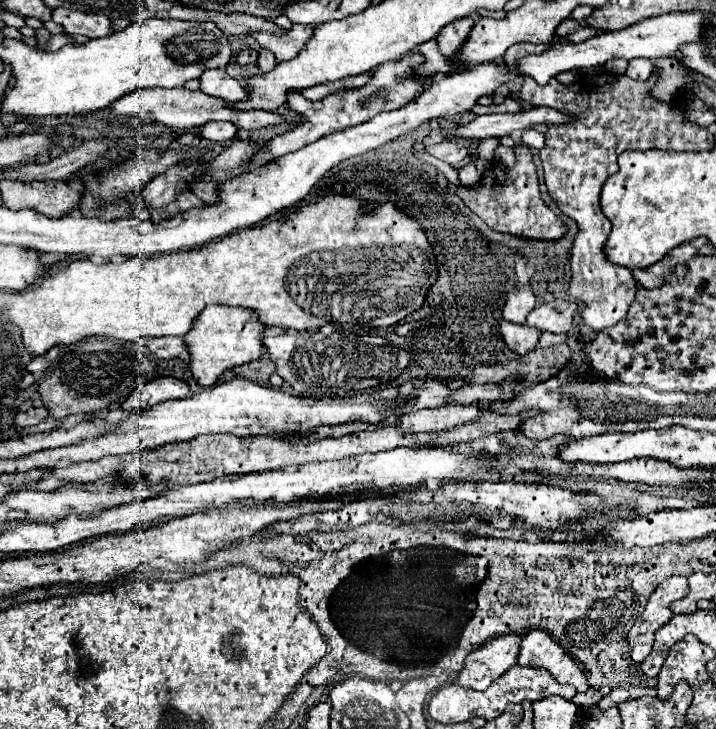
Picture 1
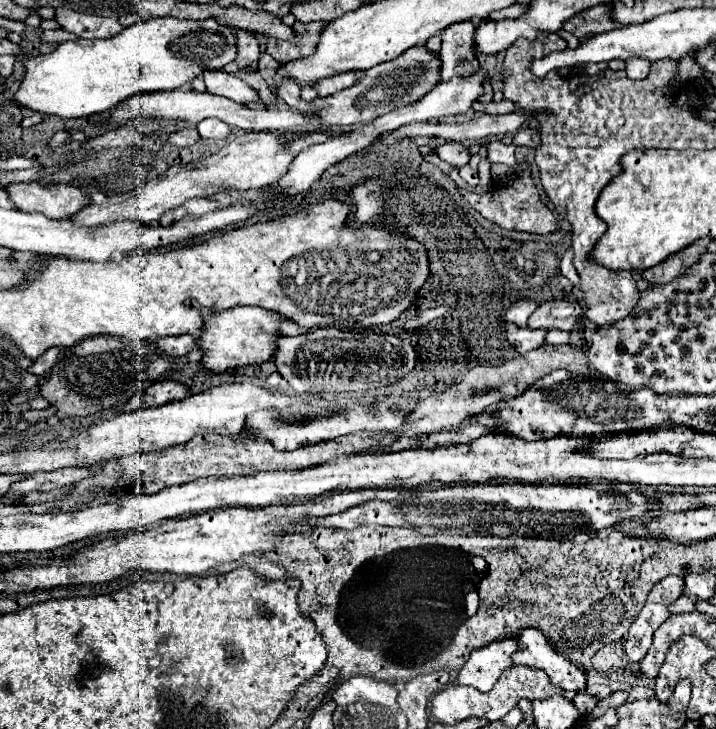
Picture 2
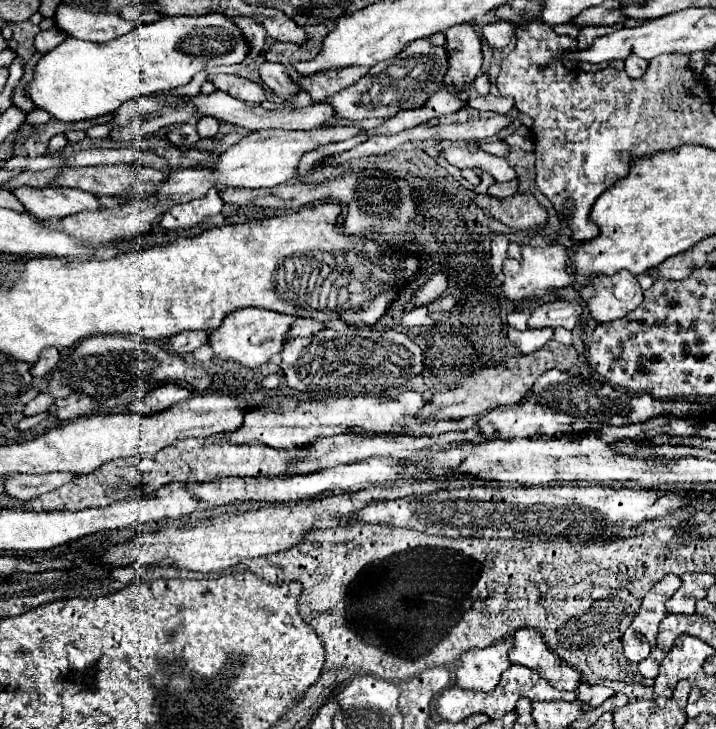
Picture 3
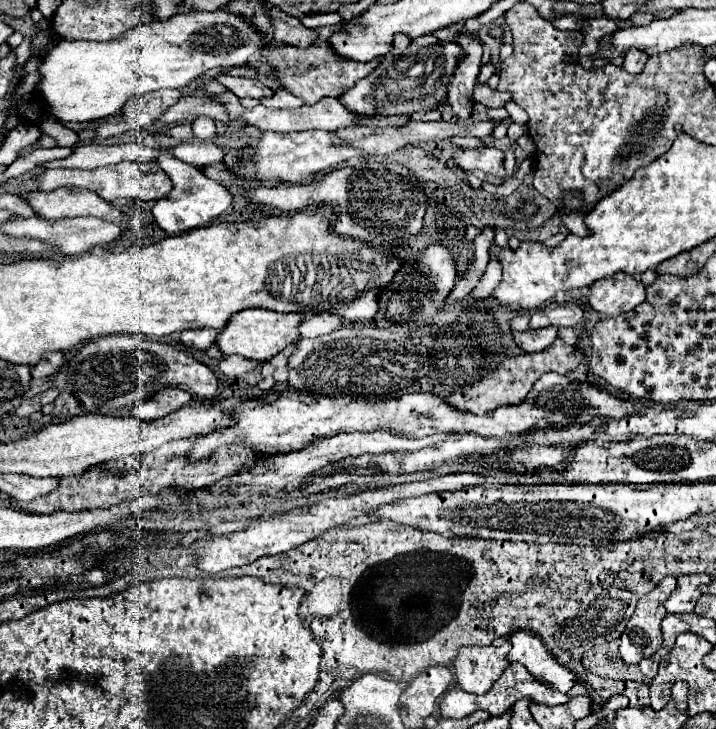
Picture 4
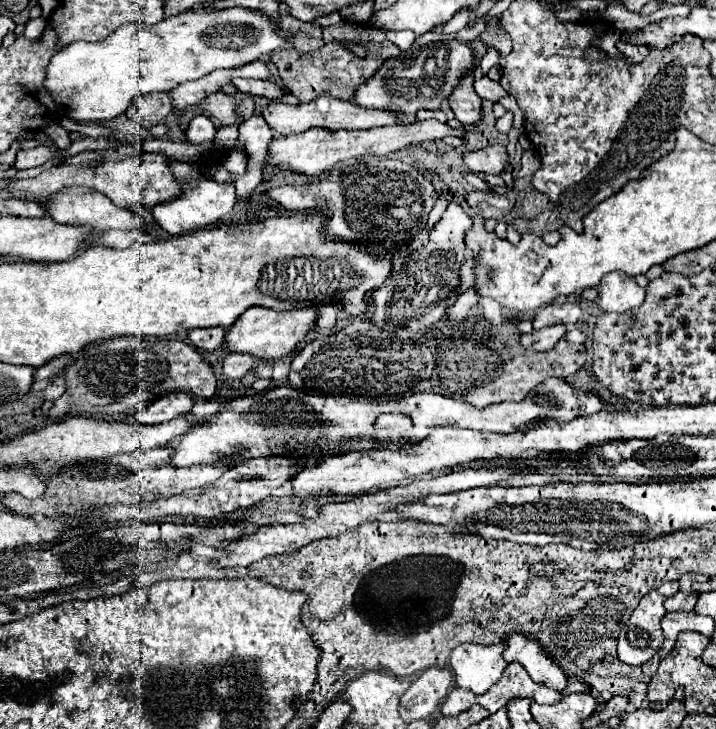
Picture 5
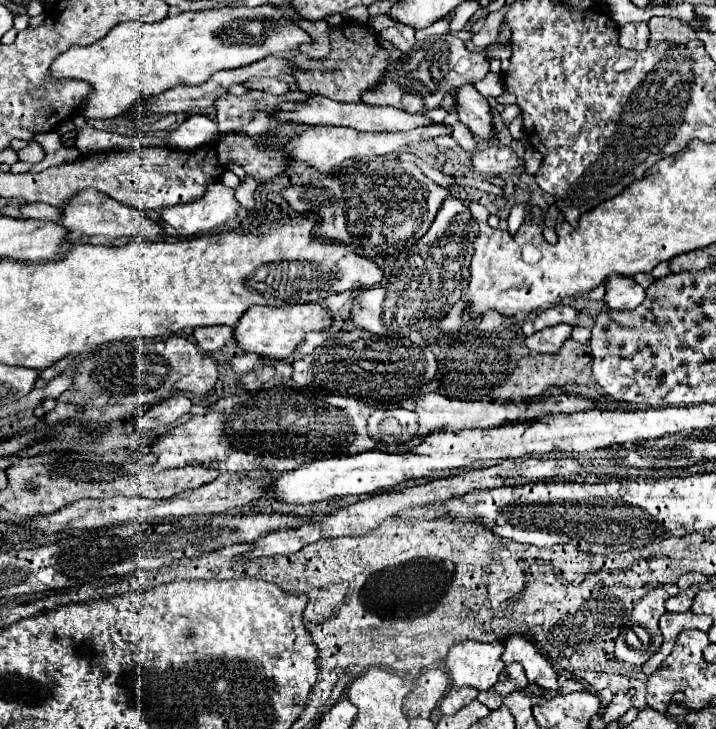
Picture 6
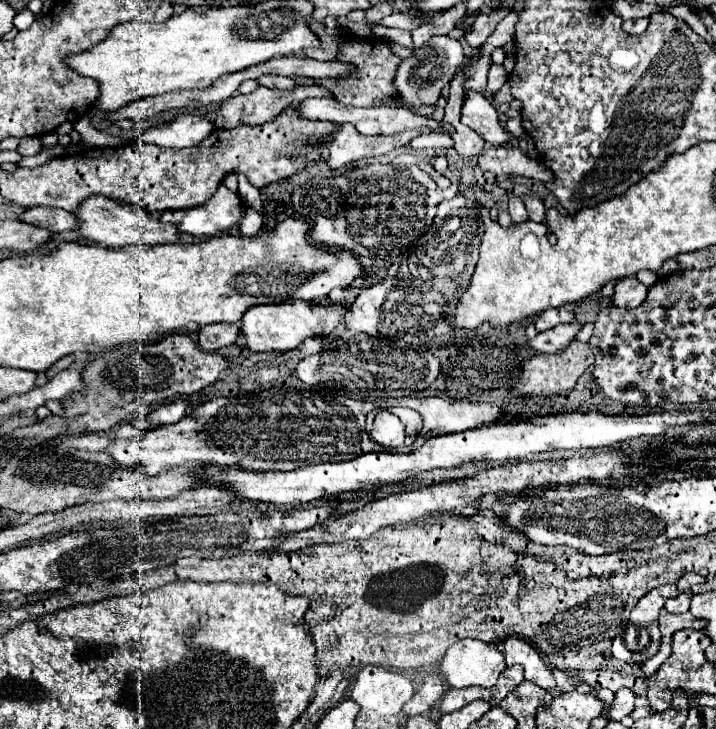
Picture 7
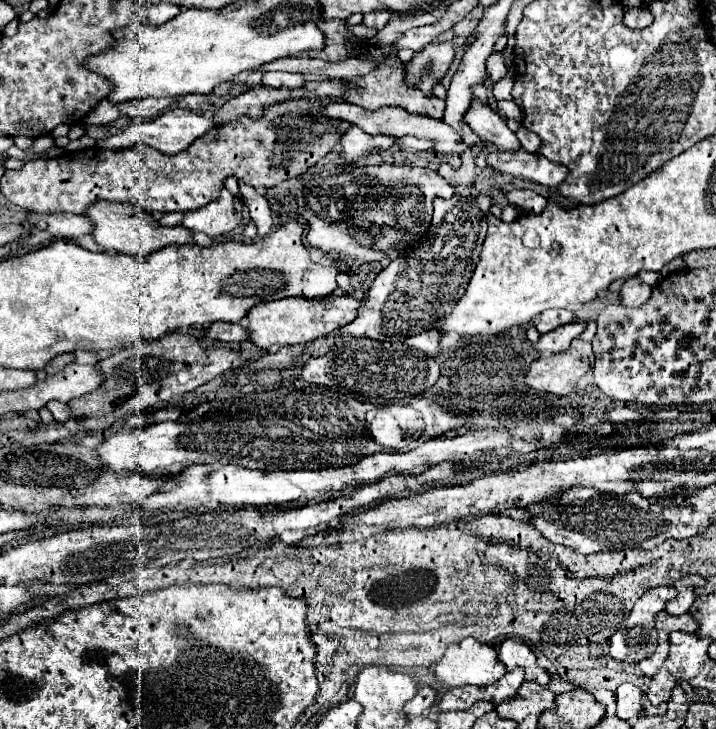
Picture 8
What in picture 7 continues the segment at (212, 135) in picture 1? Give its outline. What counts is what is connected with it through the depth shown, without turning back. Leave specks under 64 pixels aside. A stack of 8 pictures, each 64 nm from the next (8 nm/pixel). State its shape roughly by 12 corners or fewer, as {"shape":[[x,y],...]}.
{"shape":[[180,114],[168,126],[138,132],[164,148],[200,144],[216,126],[204,116]]}

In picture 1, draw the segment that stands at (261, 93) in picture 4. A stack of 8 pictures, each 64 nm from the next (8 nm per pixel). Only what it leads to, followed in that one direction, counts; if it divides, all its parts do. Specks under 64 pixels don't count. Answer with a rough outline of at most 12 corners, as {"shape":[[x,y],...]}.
{"shape":[[224,70],[202,72],[200,90],[208,96],[238,102],[248,92]]}

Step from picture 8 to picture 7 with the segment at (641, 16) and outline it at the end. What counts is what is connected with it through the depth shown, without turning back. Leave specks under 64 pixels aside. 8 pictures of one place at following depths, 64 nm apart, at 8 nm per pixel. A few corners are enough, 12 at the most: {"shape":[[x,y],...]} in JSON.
{"shape":[[648,18],[624,22],[622,28],[630,36],[646,32]]}

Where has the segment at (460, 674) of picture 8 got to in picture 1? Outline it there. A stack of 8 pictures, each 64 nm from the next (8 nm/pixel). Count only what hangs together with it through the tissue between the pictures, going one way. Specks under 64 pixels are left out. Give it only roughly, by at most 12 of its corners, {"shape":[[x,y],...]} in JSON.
{"shape":[[504,634],[466,656],[456,684],[486,690],[516,664],[522,636]]}

